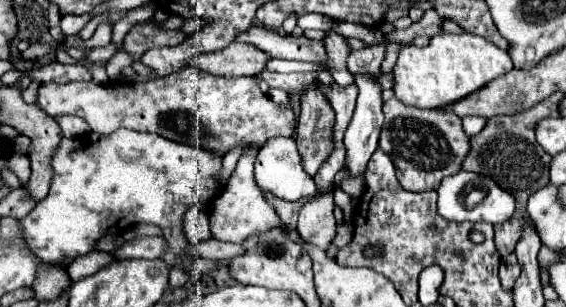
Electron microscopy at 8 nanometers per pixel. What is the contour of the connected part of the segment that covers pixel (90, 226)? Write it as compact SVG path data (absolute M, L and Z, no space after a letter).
M117 129L111 135L89 133L77 139L63 137L51 157L53 179L49 195L39 201L21 223L27 247L45 263L65 267L67 261L93 251L97 239L107 233L121 233L135 223L153 223L163 229L167 251L163 259L189 275L201 277L215 267L227 267L227 259L185 259L187 239L181 229L185 211L197 201L211 201L217 193L197 193L203 179L221 169L213 153L203 153L191 145L177 145L157 133Z

